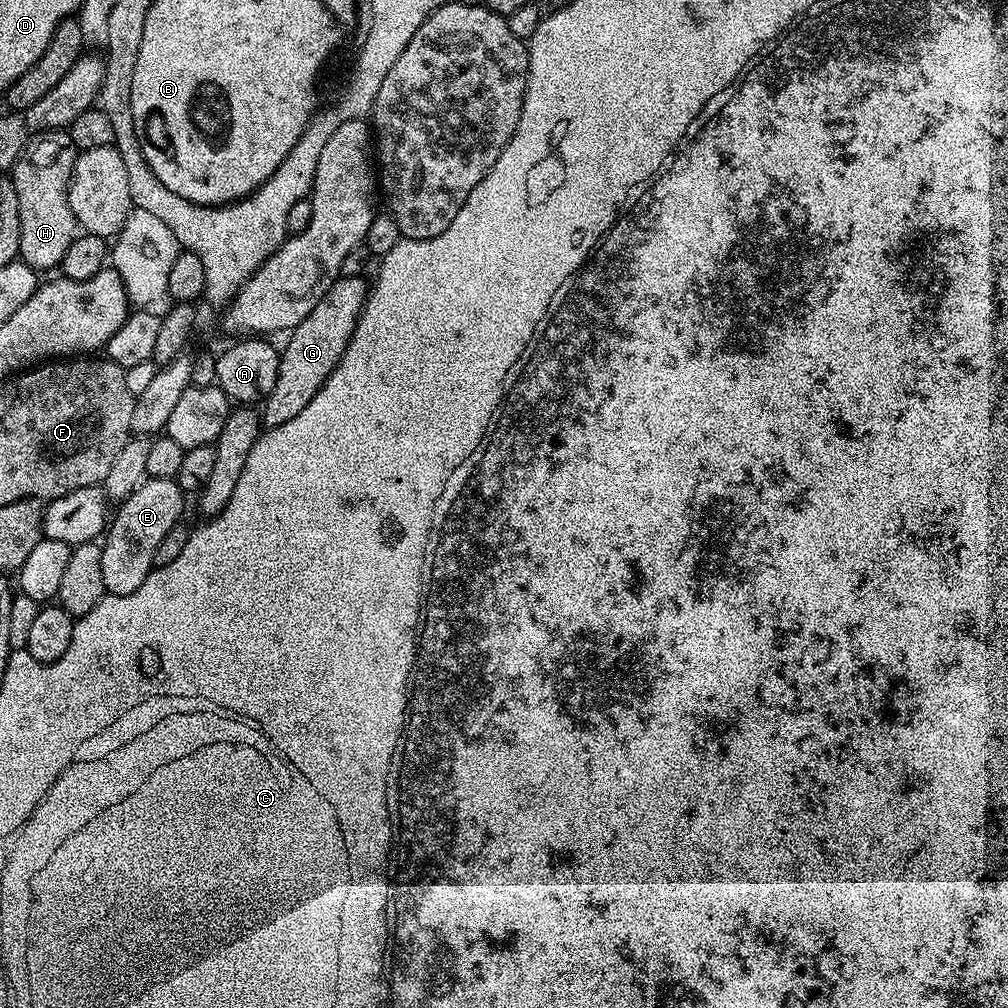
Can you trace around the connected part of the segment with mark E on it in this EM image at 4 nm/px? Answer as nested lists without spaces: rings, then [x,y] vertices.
[[[148,478],[128,497],[119,501],[117,508],[120,509],[117,512],[115,509],[102,540],[102,582],[105,593],[114,596],[134,594],[134,590],[138,590],[138,586],[146,582],[146,578],[152,573],[154,567],[154,554],[158,550],[158,542],[162,542],[162,538],[166,538],[166,534],[170,534],[170,530],[181,523],[183,516],[180,515],[184,512],[184,499],[186,499],[186,493],[175,480]]]

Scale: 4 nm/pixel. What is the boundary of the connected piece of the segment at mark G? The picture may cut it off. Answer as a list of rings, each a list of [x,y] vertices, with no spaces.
[[[341,276],[330,286],[330,290],[326,290],[326,294],[322,294],[322,302],[318,302],[318,306],[314,306],[314,310],[310,310],[310,314],[302,318],[298,327],[287,333],[288,341],[282,344],[278,362],[278,378],[274,382],[274,390],[270,390],[270,394],[262,401],[262,424],[265,429],[277,428],[282,426],[282,422],[290,422],[290,418],[296,417],[310,403],[310,398],[318,394],[318,390],[324,385],[326,378],[330,378],[342,354],[348,349],[348,343],[352,340],[369,291],[370,284],[364,276]]]

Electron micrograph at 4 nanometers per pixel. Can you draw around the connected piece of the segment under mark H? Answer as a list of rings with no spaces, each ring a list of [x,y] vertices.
[[[49,130],[36,139],[29,143],[23,156],[10,169],[10,179],[18,194],[19,259],[35,268],[37,273],[44,274],[51,268],[59,269],[70,242],[78,235],[78,225],[68,197],[78,149],[64,130]]]

